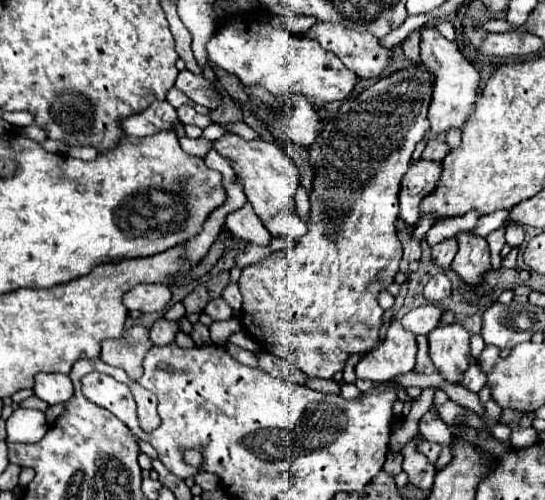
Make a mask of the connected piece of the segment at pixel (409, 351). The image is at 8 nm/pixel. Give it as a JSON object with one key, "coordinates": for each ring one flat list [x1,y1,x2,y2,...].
{"coordinates":[[393,319,383,343,371,353,367,353,355,365,357,379,389,381,399,373,413,371,415,355,417,355,415,335,409,335,409,331,405,331,401,323]]}

